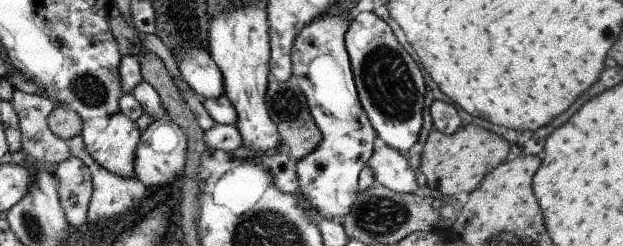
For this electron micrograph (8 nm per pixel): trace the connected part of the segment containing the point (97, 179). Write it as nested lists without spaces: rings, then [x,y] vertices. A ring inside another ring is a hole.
[[[80,135],[73,136],[68,141],[71,149],[71,156],[79,158],[89,169],[92,175],[92,196],[88,205],[87,221],[110,220],[121,213],[127,213],[133,207],[135,199],[141,199],[148,190],[146,185],[137,178],[122,178],[117,174],[106,170],[101,164],[93,159],[92,154],[87,150],[84,140]]]

